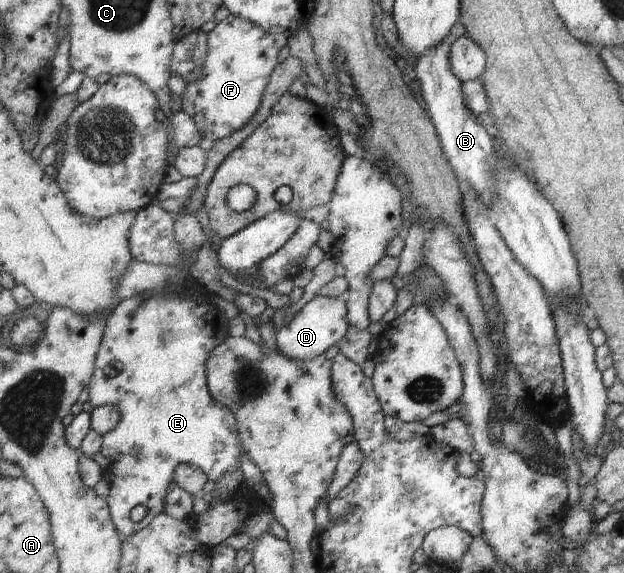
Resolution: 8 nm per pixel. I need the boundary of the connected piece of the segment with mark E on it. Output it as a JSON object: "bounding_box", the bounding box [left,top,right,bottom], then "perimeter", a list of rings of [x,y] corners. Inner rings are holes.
{"bounding_box":[89,280,242,537],"perimeter":[[[193,280],[192,283],[174,284],[161,291],[147,291],[142,295],[122,300],[120,305],[107,319],[103,345],[95,363],[95,374],[89,385],[89,401],[94,405],[111,405],[121,413],[120,423],[102,435],[100,453],[108,460],[108,473],[111,478],[110,491],[106,497],[111,507],[113,522],[123,537],[133,536],[151,525],[152,520],[163,512],[164,500],[168,489],[175,481],[175,471],[182,464],[196,464],[202,468],[210,480],[215,483],[242,467],[242,441],[237,431],[237,419],[229,407],[215,400],[208,387],[207,361],[211,353],[228,335],[230,316],[210,303],[214,301]],[[199,290],[205,296],[205,303],[196,303],[192,299],[194,291]],[[136,505],[144,505],[148,510],[140,522],[130,519],[130,513]]]}

